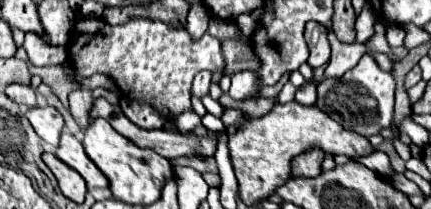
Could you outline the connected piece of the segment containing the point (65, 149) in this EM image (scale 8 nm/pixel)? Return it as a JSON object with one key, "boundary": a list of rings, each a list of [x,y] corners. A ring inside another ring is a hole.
{"boundary":[[[63,131],[61,133],[61,141],[59,141],[59,147],[57,147],[55,155],[63,163],[67,163],[71,169],[75,169],[85,179],[87,189],[95,189],[95,187],[107,189],[107,183],[101,181],[101,179],[105,179],[105,175],[87,157],[87,153],[83,151],[81,141],[77,141],[73,135],[69,135],[69,131]]]}

